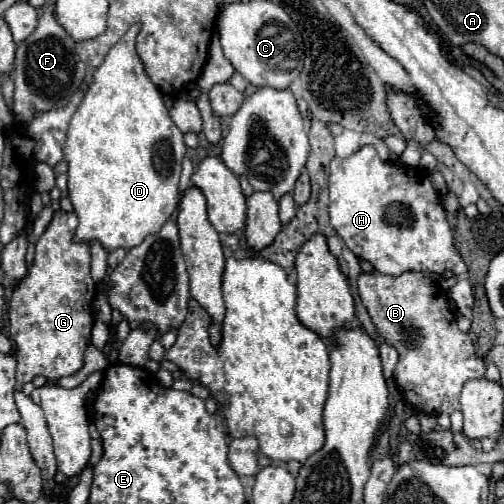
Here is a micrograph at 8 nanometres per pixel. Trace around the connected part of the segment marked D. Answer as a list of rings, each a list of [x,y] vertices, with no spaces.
[[[133,24],[125,36],[109,50],[103,64],[93,72],[93,82],[89,84],[83,102],[71,118],[63,146],[63,154],[69,164],[69,200],[73,202],[75,214],[79,218],[75,240],[99,240],[107,252],[115,248],[129,250],[141,244],[147,236],[157,234],[163,222],[171,218],[177,206],[181,162],[187,152],[183,132],[173,124],[163,94],[147,76],[135,50],[135,38],[139,30],[141,24]]]

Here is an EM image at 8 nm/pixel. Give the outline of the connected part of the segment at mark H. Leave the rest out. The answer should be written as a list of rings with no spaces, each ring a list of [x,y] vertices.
[[[363,146],[349,158],[333,158],[329,192],[329,214],[333,228],[345,240],[347,248],[357,258],[367,260],[377,272],[389,276],[401,276],[403,272],[445,274],[447,270],[451,270],[455,276],[467,274],[467,264],[453,244],[453,230],[441,206],[441,196],[435,192],[427,174],[423,174],[421,178],[413,170],[407,170],[399,164],[387,164],[377,156],[373,146]]]

